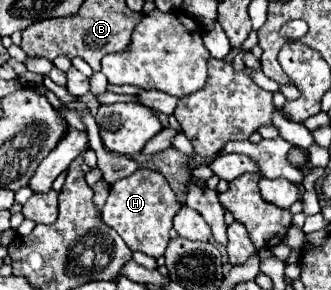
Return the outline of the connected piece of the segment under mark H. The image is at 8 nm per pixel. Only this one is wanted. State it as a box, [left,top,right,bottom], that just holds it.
[102,168,180,258]

